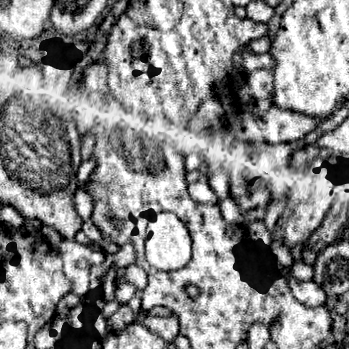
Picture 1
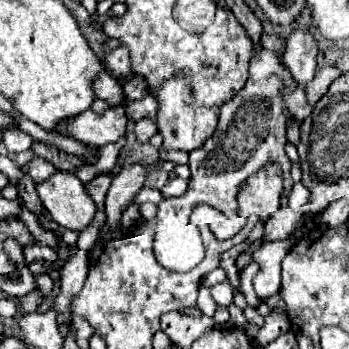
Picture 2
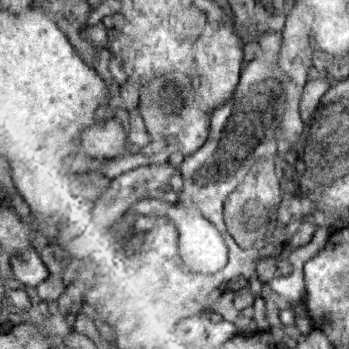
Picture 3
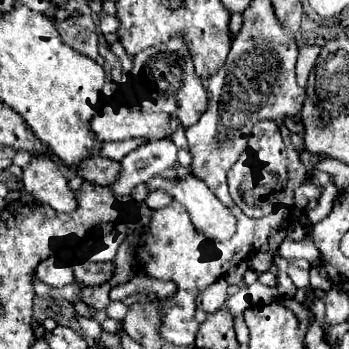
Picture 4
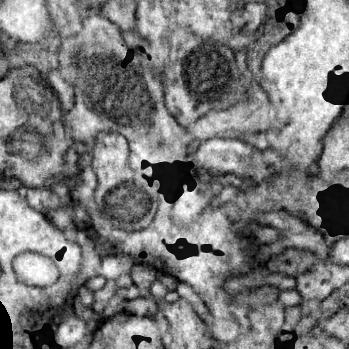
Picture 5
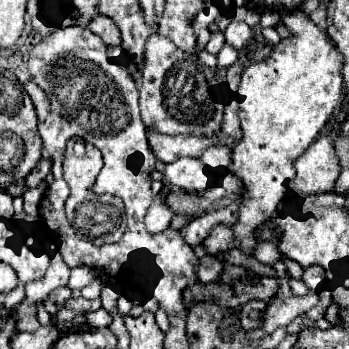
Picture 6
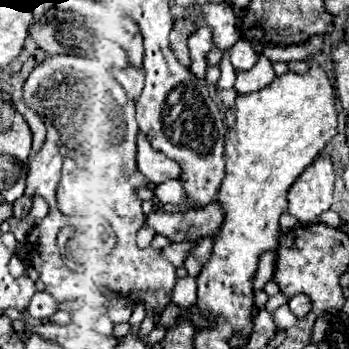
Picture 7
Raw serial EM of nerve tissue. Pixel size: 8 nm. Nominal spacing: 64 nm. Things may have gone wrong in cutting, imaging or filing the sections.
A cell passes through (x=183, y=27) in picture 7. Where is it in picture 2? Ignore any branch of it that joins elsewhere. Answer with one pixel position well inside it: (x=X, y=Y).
(x=218, y=58)

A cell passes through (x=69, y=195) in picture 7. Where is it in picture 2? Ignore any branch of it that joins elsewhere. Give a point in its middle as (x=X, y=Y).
(x=258, y=201)

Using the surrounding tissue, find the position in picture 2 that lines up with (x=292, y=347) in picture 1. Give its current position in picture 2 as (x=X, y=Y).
(x=49, y=348)

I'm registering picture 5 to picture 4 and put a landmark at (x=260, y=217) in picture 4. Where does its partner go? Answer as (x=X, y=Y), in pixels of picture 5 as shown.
(x=133, y=230)

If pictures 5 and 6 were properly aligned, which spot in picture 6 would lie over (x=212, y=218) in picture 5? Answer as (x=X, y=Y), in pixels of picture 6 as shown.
(x=182, y=235)

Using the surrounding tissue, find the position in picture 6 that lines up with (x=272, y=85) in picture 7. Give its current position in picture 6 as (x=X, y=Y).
(x=270, y=59)

